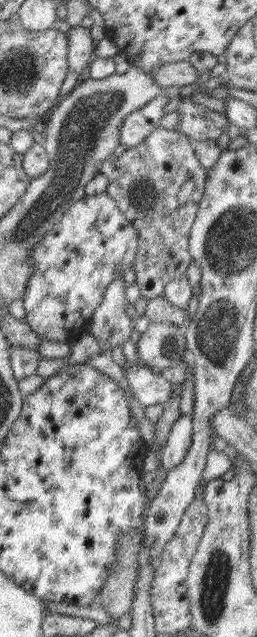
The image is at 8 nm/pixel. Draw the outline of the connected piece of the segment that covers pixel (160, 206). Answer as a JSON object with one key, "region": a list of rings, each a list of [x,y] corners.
{"region":[[[159,126],[144,139],[144,142],[141,142],[138,146],[129,148],[126,152],[124,152],[124,154],[122,154],[122,156],[115,158],[111,155],[105,162],[102,162],[99,172],[108,177],[109,183],[106,192],[116,201],[120,212],[124,214],[124,218],[128,219],[128,222],[136,229],[137,232],[137,249],[135,252],[135,259],[133,260],[134,272],[136,272],[136,280],[134,283],[138,284],[140,287],[141,296],[144,299],[153,299],[164,295],[165,286],[170,282],[170,280],[176,278],[177,276],[185,276],[188,266],[193,263],[191,254],[189,253],[189,234],[192,223],[196,218],[198,203],[204,194],[207,173],[194,153],[191,140],[180,131],[164,129]]]}

